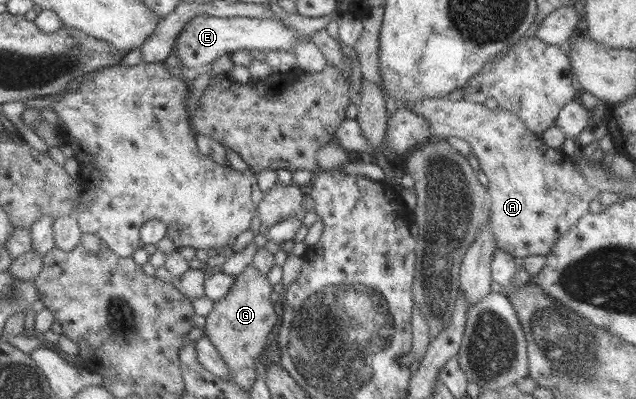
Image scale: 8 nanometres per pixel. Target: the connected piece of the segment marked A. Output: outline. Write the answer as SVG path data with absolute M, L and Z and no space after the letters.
M447 97L413 101L406 105L406 108L425 119L432 139L442 142L446 137L457 137L467 143L479 163L479 169L489 181L487 196L496 247L513 255L517 260L527 255L546 255L556 240L588 212L588 203L599 194L599 191L590 187L579 174L575 158L564 154L561 149L546 146L537 136L532 135L530 129L526 129L521 119L511 111L498 107L488 109L483 103L462 98L459 101L450 101Z

